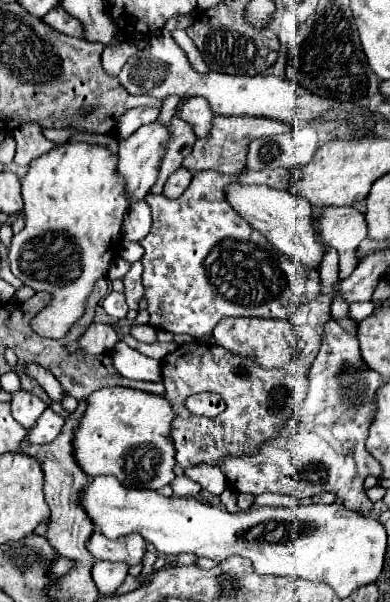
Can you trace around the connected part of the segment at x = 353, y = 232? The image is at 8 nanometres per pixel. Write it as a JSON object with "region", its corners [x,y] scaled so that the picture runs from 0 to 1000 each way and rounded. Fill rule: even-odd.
{"region":[[[828,342],[813,365],[833,405],[869,419],[869,462],[895,458],[915,442],[910,412],[941,392],[931,355],[910,342]]]}

